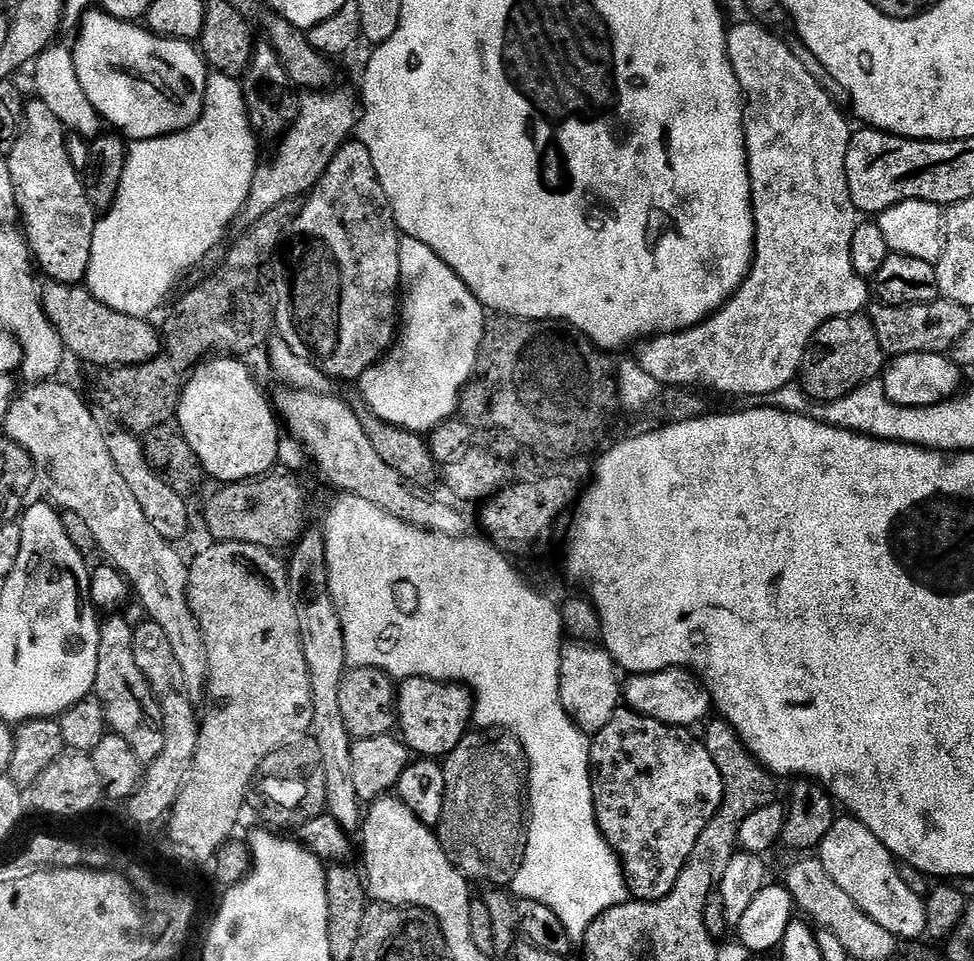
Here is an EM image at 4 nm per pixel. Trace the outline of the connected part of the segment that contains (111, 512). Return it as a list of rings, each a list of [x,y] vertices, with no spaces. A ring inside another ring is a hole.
[[[36,382],[28,389],[21,391],[12,401],[9,414],[6,416],[3,435],[14,441],[22,450],[30,454],[37,473],[48,483],[48,492],[52,495],[51,503],[64,512],[74,511],[90,526],[90,534],[94,534],[97,549],[108,555],[107,563],[116,568],[127,580],[131,591],[136,591],[142,607],[148,611],[147,619],[153,624],[162,626],[170,638],[170,647],[174,649],[174,658],[178,658],[178,666],[182,666],[182,675],[186,678],[187,693],[192,704],[200,706],[207,699],[208,659],[206,658],[206,642],[202,638],[202,630],[190,610],[188,601],[188,570],[180,552],[173,541],[162,538],[150,522],[146,522],[146,514],[142,514],[142,506],[138,506],[138,498],[126,486],[126,478],[118,474],[118,466],[114,466],[114,458],[110,458],[110,450],[106,450],[104,441],[105,429],[100,428],[94,413],[88,409],[81,393],[71,389],[69,385],[57,382]]]

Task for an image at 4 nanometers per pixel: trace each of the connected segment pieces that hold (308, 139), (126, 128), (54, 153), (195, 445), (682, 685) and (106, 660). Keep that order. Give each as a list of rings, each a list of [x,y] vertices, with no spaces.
[[[308,90],[299,97],[300,109],[296,115],[296,121],[293,122],[291,128],[279,137],[276,148],[276,157],[273,158],[272,164],[261,163],[256,169],[254,178],[252,179],[252,189],[244,203],[244,209],[241,210],[238,217],[241,225],[247,226],[258,222],[258,218],[262,218],[262,214],[267,214],[270,210],[274,210],[274,206],[282,206],[282,202],[290,202],[291,200],[300,200],[307,197],[312,191],[312,187],[322,178],[322,174],[326,174],[326,166],[330,166],[330,162],[334,158],[334,154],[338,154],[338,150],[347,144],[350,137],[358,128],[358,100],[351,96],[348,92],[336,92],[337,90]]]
[[[91,10],[85,13],[83,16],[82,21],[80,21],[78,27],[78,34],[80,37],[77,38],[76,44],[73,43],[71,45],[72,50],[72,57],[74,58],[74,70],[78,70],[78,82],[82,82],[82,90],[86,90],[86,98],[90,98],[90,102],[92,105],[98,110],[98,114],[102,117],[105,121],[108,120],[110,123],[113,124],[115,131],[117,133],[123,134],[129,141],[135,142],[138,140],[153,140],[154,138],[158,138],[159,136],[173,136],[175,132],[181,132],[182,130],[186,130],[189,128],[191,124],[194,122],[198,122],[198,118],[204,112],[204,99],[206,98],[206,82],[208,81],[208,77],[210,75],[210,69],[201,53],[197,51],[195,47],[187,40],[171,40],[168,36],[155,36],[152,32],[148,31],[147,27],[141,26],[139,23],[136,22],[129,22],[127,20],[119,20],[118,18],[114,18],[110,14],[106,14],[103,10]]]
[[[39,98],[29,99],[24,106],[24,123],[20,135],[11,144],[9,152],[12,153],[7,153],[6,159],[17,198],[19,219],[24,222],[22,231],[39,271],[41,273],[44,271],[43,275],[49,280],[57,280],[63,284],[84,284],[88,278],[90,250],[94,242],[98,214],[90,206],[89,189],[81,173],[70,162],[65,137],[64,124],[50,111],[50,106],[46,106],[46,102],[42,102]]]
[[[217,355],[193,368],[174,417],[205,473],[221,485],[267,476],[280,456],[282,428],[273,401],[264,397],[244,363],[240,358]]]
[[[667,668],[661,672],[637,672],[629,675],[622,684],[622,700],[633,712],[669,724],[671,728],[691,729],[692,724],[699,725],[707,721],[714,708],[708,689],[686,668]]]
[[[112,616],[101,623],[94,695],[106,710],[109,729],[115,735],[126,738],[126,743],[130,750],[134,750],[138,762],[147,766],[154,763],[166,746],[164,719],[160,709],[160,697],[154,694],[150,682],[146,682],[146,674],[138,670],[138,662],[134,662],[132,629],[133,625],[127,624],[120,616]]]

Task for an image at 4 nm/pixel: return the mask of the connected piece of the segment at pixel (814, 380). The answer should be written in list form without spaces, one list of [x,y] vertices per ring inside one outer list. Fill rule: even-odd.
[[[871,315],[839,316],[823,324],[808,343],[798,383],[809,401],[827,402],[869,384],[883,373],[885,367],[886,354],[878,342]]]

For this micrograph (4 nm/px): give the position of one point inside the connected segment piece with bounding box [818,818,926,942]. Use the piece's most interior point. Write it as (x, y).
(865, 868)

